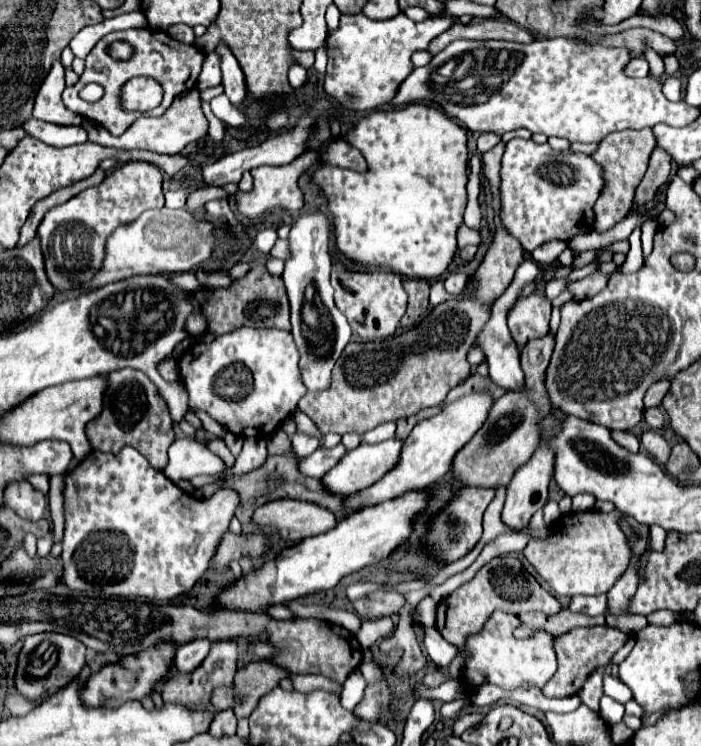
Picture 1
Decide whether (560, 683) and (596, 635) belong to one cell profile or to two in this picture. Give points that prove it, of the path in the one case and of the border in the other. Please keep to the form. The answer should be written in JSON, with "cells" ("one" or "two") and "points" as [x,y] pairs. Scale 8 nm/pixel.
{"cells":"one","points":[[577,660]]}

